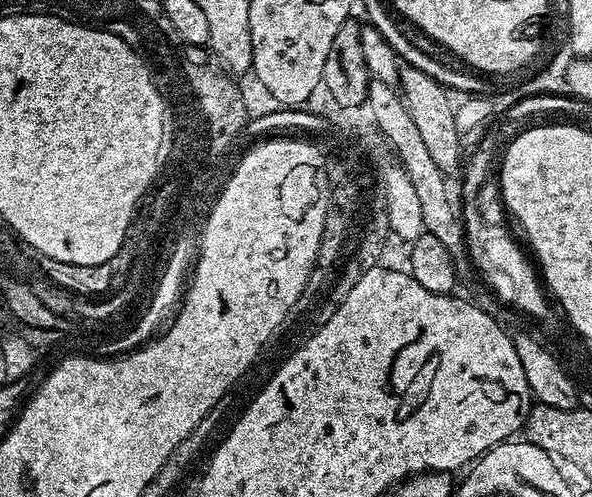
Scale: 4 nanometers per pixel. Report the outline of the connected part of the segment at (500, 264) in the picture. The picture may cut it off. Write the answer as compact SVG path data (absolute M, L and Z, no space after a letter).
M468 203L466 207L463 206L462 218L463 224L466 226L470 256L472 255L479 271L484 275L495 293L506 304L538 319L546 334L552 337L556 336L560 331L560 323L562 324L561 318L557 310L554 311L544 297L543 286L540 284L535 266L532 263L532 266L530 265L521 249L510 239L509 230L488 231L480 217L480 211L474 203Z

